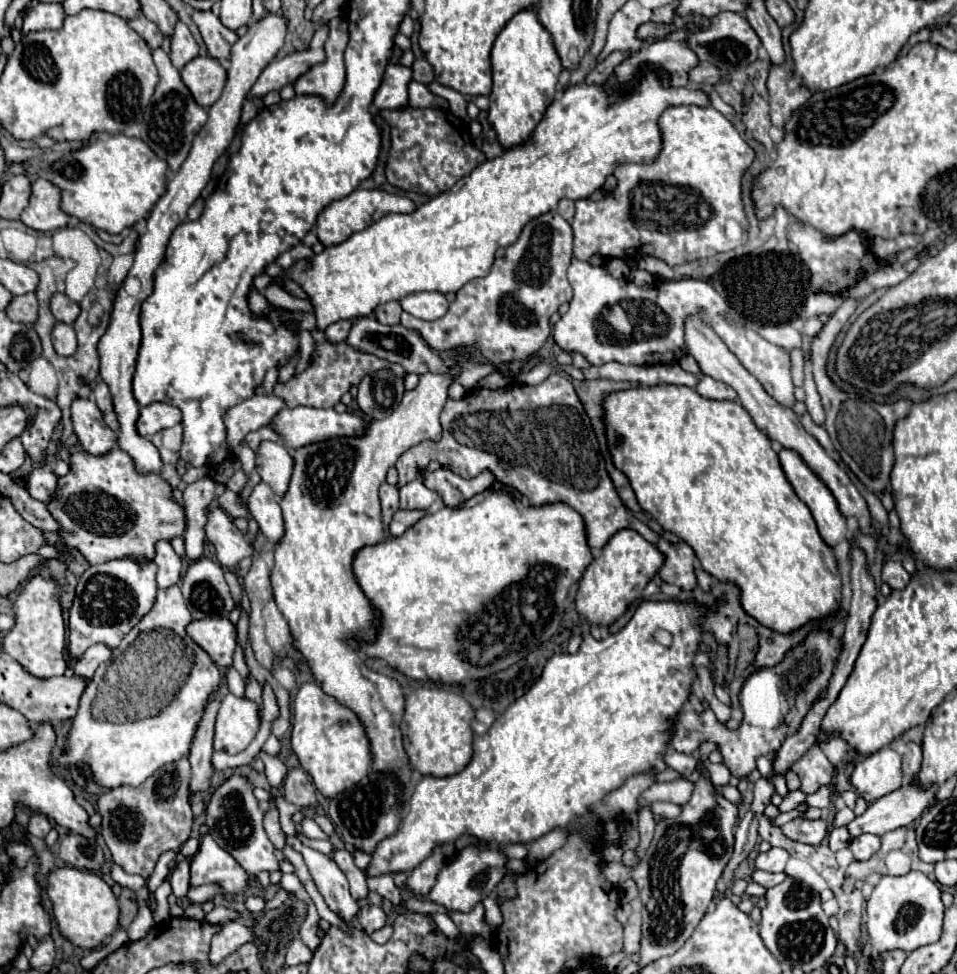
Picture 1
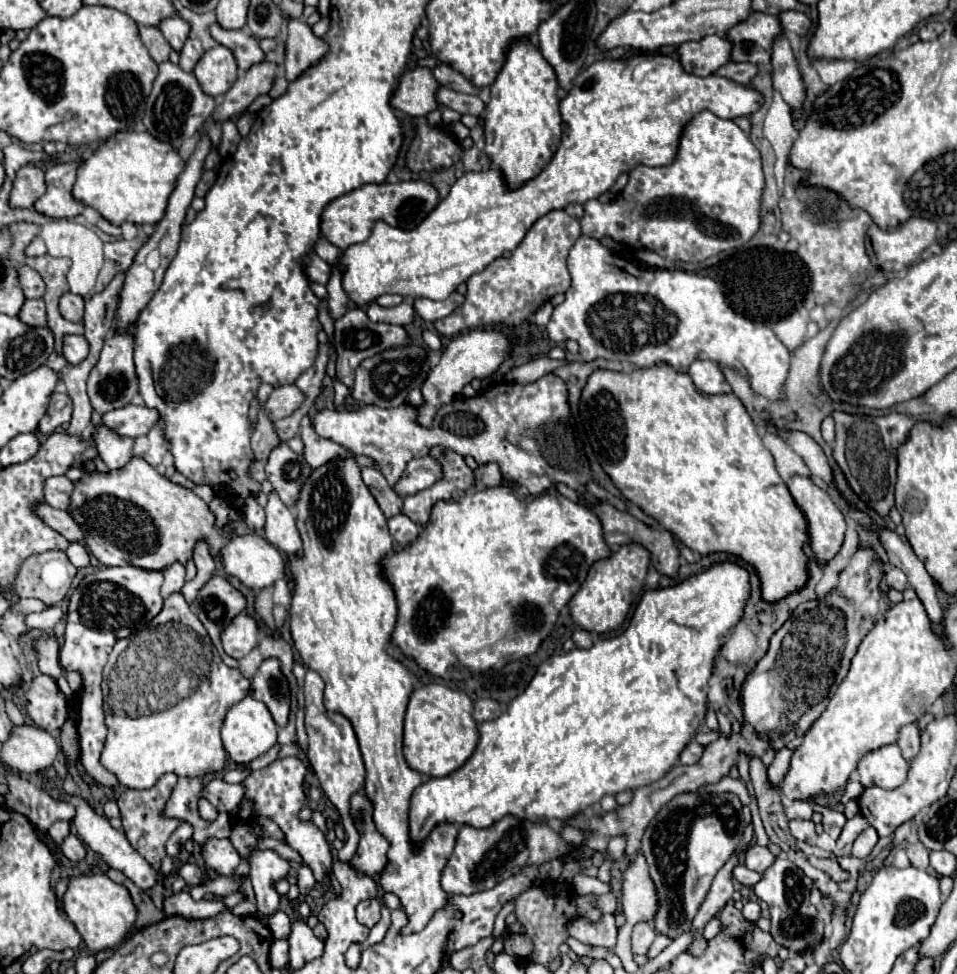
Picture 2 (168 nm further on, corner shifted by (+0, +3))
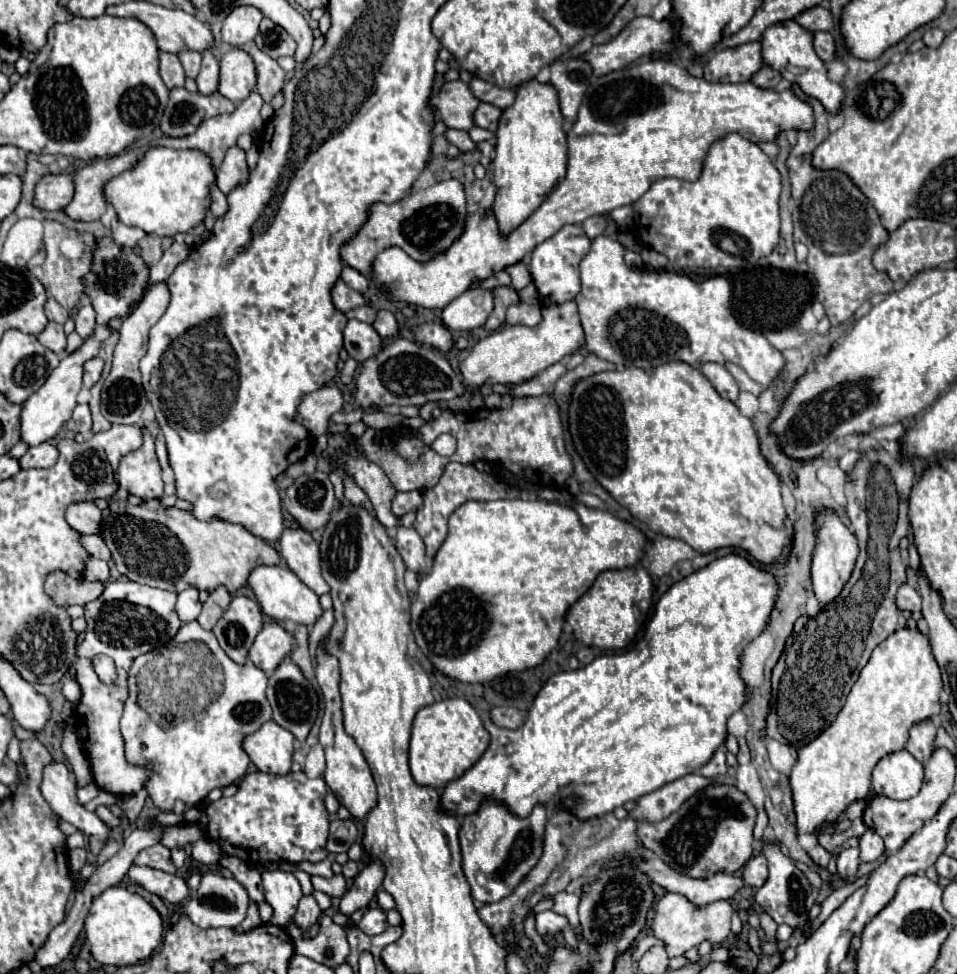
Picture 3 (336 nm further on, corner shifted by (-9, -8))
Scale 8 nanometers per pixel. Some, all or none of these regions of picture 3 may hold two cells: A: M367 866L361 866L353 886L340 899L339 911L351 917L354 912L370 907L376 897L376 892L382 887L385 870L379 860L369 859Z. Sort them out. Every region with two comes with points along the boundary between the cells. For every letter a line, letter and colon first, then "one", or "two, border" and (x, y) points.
A: one

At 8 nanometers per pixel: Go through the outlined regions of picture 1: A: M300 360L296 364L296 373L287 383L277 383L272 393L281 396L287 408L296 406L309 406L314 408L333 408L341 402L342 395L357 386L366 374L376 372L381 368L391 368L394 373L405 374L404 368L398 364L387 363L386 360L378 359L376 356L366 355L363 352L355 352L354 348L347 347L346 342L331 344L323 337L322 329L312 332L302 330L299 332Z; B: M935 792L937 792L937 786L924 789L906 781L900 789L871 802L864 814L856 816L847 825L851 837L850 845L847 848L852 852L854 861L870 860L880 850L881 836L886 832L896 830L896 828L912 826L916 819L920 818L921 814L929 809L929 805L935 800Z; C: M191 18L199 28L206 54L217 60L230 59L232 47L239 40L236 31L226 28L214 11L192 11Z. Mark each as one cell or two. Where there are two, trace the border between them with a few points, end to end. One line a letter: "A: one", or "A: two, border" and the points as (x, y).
A: two, border (311, 332), (311, 336), (316, 344), (312, 358), (307, 366), (295, 375)
B: two, border (880, 837), (874, 833), (861, 833), (851, 838)
C: one

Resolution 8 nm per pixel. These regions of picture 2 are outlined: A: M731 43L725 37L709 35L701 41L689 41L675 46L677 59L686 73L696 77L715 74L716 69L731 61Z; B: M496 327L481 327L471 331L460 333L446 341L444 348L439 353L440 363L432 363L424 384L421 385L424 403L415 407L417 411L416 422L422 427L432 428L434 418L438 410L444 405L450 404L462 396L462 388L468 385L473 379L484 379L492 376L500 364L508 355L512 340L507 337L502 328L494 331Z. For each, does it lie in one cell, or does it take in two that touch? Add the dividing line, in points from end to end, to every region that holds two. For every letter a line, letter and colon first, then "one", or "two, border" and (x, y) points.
A: one
B: one

